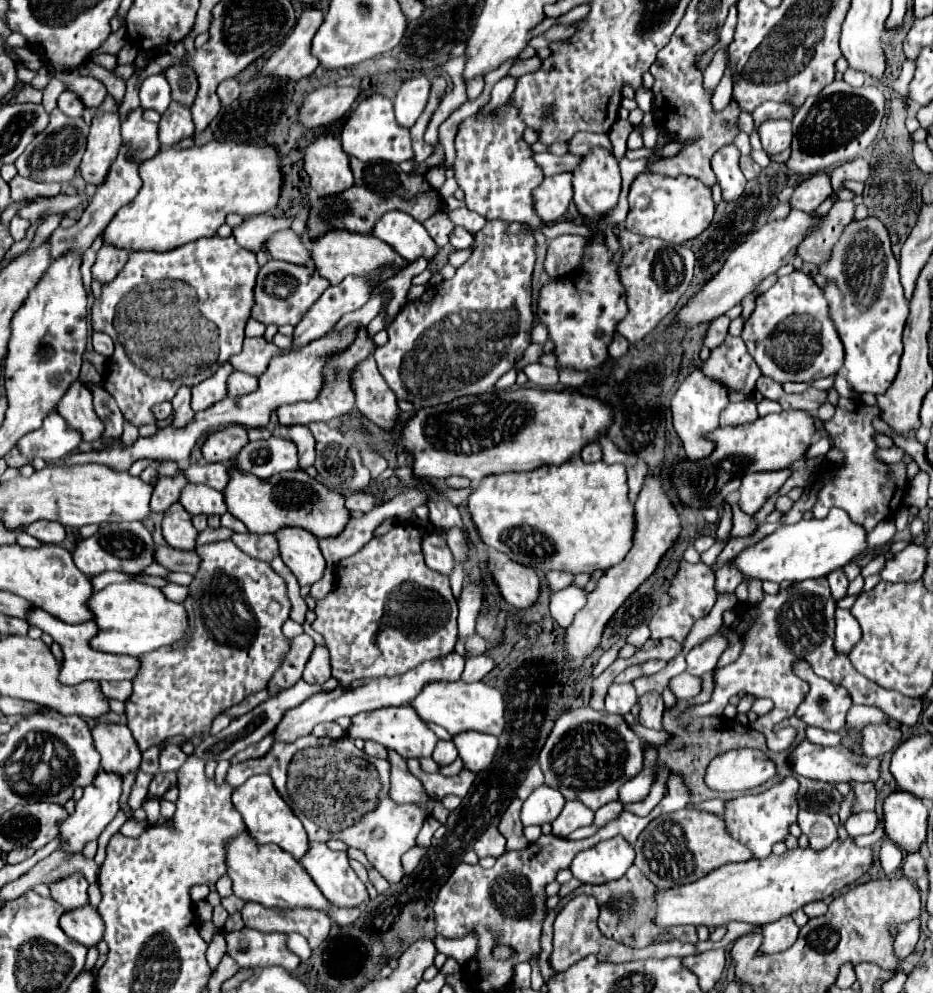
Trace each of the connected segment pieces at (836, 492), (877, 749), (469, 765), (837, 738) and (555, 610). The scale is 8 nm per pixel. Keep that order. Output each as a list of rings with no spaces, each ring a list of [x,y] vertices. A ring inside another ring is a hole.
[[[839,398],[835,406],[835,416],[827,422],[823,422],[823,428],[827,436],[831,438],[833,446],[845,454],[843,464],[837,468],[827,466],[827,470],[821,470],[821,474],[815,474],[815,482],[823,482],[823,486],[817,492],[817,502],[813,506],[815,518],[825,518],[831,508],[845,510],[855,522],[863,524],[867,530],[873,530],[877,522],[893,516],[907,494],[909,482],[907,482],[907,464],[885,464],[877,456],[877,442],[873,428],[873,420],[881,418],[879,406],[865,406],[861,400],[851,398]]]
[[[867,724],[865,730],[861,730],[861,754],[865,756],[883,756],[901,742],[903,732],[899,728],[889,728],[889,726],[879,726],[879,724]]]
[[[463,732],[453,736],[453,744],[459,750],[459,758],[463,760],[465,768],[479,774],[481,770],[485,770],[497,750],[499,750],[499,740],[497,736],[491,734],[481,734],[481,732]]]
[[[813,726],[807,728],[807,740],[819,746],[837,746],[841,744],[841,738],[843,738],[841,732],[827,732],[827,730],[813,728]]]
[[[575,584],[555,592],[553,598],[551,598],[551,616],[555,618],[555,622],[559,626],[567,628],[573,622],[575,614],[585,608],[587,594],[589,592],[585,588],[579,588]]]

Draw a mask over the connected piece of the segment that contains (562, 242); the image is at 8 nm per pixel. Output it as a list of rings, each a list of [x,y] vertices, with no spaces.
[[[557,236],[549,242],[547,248],[547,260],[545,260],[545,272],[553,278],[567,274],[569,270],[577,268],[581,264],[581,258],[585,256],[585,248],[589,246],[589,240],[583,236]]]

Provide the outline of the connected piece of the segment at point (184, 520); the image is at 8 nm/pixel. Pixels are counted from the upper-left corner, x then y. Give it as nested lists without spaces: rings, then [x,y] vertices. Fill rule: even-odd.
[[[175,502],[167,512],[163,520],[163,536],[169,546],[179,550],[195,550],[197,544],[197,530],[191,524],[191,514]]]

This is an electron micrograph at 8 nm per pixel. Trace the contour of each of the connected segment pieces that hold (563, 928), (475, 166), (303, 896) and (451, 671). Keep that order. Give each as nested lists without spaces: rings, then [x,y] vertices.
[[[575,896],[573,900],[567,902],[567,906],[559,912],[555,920],[555,938],[553,938],[553,954],[549,958],[549,964],[555,972],[567,970],[571,964],[583,960],[589,954],[595,954],[601,962],[631,962],[631,960],[641,960],[641,958],[665,958],[665,956],[679,956],[685,958],[689,954],[697,954],[693,944],[683,944],[683,942],[663,942],[663,944],[651,944],[645,948],[631,948],[621,942],[613,942],[601,934],[597,928],[597,916],[599,916],[599,906],[593,896]]]
[[[501,106],[495,110],[497,116],[487,118],[471,116],[459,124],[455,138],[455,178],[459,188],[465,192],[465,204],[469,210],[479,212],[487,220],[503,222],[527,222],[539,226],[539,218],[533,212],[533,190],[543,182],[541,168],[533,162],[533,152],[523,140],[525,124],[521,122],[517,108]]]
[[[247,832],[229,840],[227,846],[227,874],[233,880],[235,896],[245,902],[259,902],[269,908],[315,908],[315,910],[329,910],[329,900],[323,898],[321,890],[313,884],[307,870],[287,852],[283,852],[275,844],[259,846],[249,838]]]
[[[457,652],[447,654],[445,658],[437,658],[433,662],[423,662],[421,666],[409,670],[403,676],[393,676],[393,678],[363,678],[353,682],[347,688],[335,688],[331,692],[319,692],[307,698],[303,704],[291,708],[285,712],[283,720],[277,724],[277,730],[273,732],[275,742],[295,742],[301,736],[311,734],[311,730],[321,724],[321,722],[335,722],[341,716],[357,716],[361,712],[385,708],[385,706],[403,706],[409,704],[417,694],[423,690],[425,684],[429,682],[453,682],[461,678],[465,666],[465,658],[459,656]]]

